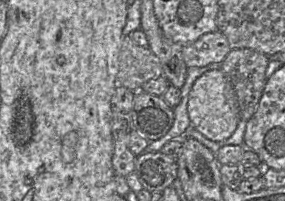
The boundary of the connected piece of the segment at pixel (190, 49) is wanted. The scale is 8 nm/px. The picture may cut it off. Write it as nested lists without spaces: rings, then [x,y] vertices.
[[[217,30],[182,46],[182,57],[187,67],[203,67],[211,63],[222,63],[230,51],[227,38]]]

